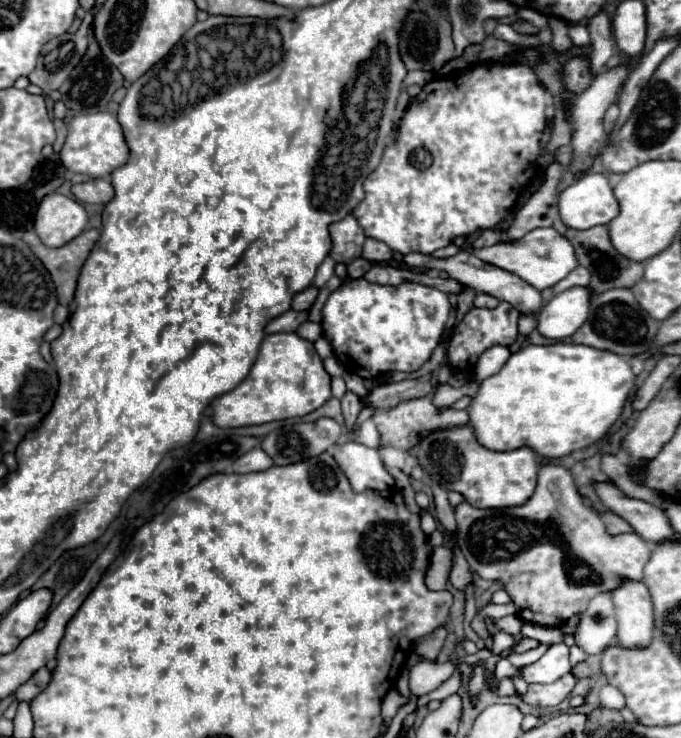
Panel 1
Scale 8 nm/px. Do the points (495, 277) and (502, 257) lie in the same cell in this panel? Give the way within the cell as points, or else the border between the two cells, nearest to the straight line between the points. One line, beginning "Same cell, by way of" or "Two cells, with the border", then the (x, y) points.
Two cells, with the border (472, 251), (478, 259), (496, 265), (500, 269), (510, 271), (510, 273), (515, 273), (534, 288)

